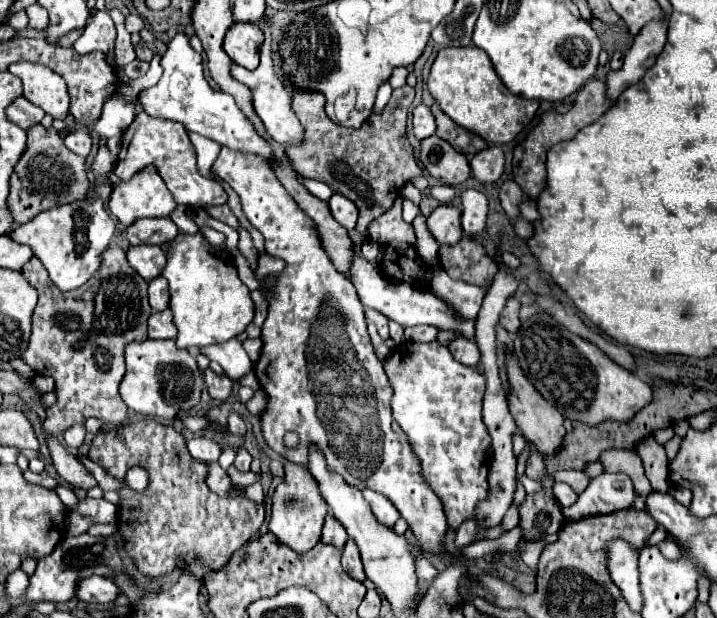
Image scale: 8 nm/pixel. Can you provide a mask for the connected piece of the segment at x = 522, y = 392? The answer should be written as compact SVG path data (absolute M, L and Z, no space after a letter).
M508 355L506 361L506 375L508 375L508 405L510 411L516 419L516 425L520 429L520 433L534 443L534 447L540 451L540 455L552 455L560 449L560 443L564 439L566 429L562 427L564 417L560 415L560 411L556 411L556 407L552 407L538 391L536 387L532 387L532 383L528 383L526 375L520 371L520 365L516 363L514 355Z

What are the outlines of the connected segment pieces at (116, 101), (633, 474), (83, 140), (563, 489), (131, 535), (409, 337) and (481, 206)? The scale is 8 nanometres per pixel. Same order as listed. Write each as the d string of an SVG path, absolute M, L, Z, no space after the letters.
M116 93L106 99L100 121L96 121L94 125L88 125L88 129L108 139L120 139L122 133L128 129L128 123L132 121L134 121L134 103L126 103Z
M608 449L602 453L600 463L604 467L604 473L626 473L632 479L634 491L637 493L633 508L643 510L646 495L650 495L652 487L644 475L644 467L642 467L642 459L638 451L636 449Z
M76 127L72 133L64 137L64 145L80 157L88 157L92 151L92 137L86 127Z
M556 483L556 497L558 497L562 507L570 507L572 503L576 503L578 493L570 485L566 485L566 483Z
M142 419L130 425L124 425L112 433L98 433L90 447L90 459L102 465L110 475L124 479L126 471L134 465L144 465L150 473L150 487L142 493L134 493L124 485L120 489L120 535L124 539L124 551L136 561L140 571L150 577L168 575L178 569L178 557L186 555L188 559L196 559L194 573L198 577L208 575L208 571L218 571L228 563L228 559L250 541L250 537L260 529L264 523L264 505L254 503L250 499L228 499L212 493L206 485L206 471L208 465L204 461L194 459L188 449L184 437L174 431L172 427L160 425L150 419Z
M418 325L412 329L406 329L406 341L416 341L416 343L424 343L424 341L434 341L436 339L436 329L434 327L426 327L426 325Z
M474 189L462 193L462 227L466 235L476 237L484 231L486 213L488 213L488 201L484 193Z

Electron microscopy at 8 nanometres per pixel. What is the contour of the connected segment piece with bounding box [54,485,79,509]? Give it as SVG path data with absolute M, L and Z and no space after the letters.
M64 485L58 486L56 489L54 489L54 492L69 509L74 507L79 502L79 499L75 493Z

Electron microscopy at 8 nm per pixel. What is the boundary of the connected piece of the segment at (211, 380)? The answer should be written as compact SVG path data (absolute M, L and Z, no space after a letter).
M206 369L206 385L208 385L208 391L212 391L212 397L214 399L226 399L234 387L236 381L228 379L226 375L216 375L212 369Z

